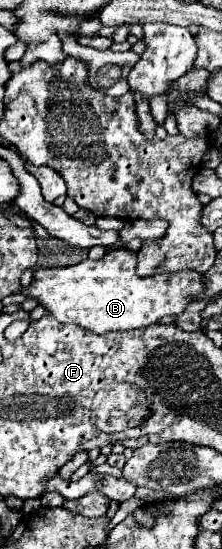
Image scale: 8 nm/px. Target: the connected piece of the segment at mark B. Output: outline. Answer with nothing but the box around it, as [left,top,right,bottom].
[21,247,205,333]

